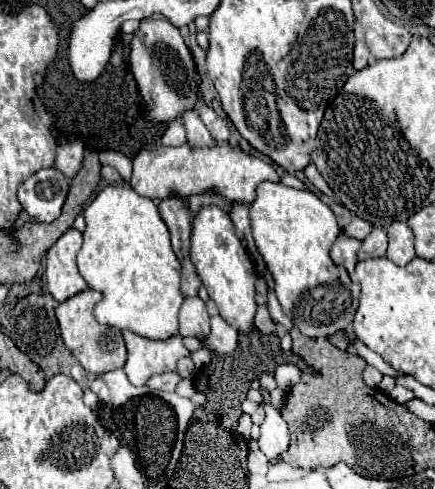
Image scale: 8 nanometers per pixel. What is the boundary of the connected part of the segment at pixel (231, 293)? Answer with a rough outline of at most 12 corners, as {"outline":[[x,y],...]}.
{"outline":[[228,213],[194,217],[190,259],[220,315],[254,329],[256,269]]}

